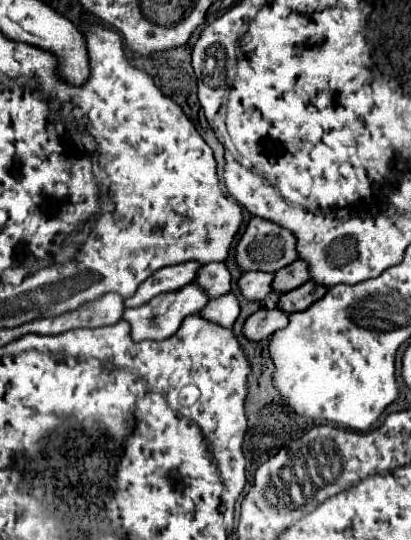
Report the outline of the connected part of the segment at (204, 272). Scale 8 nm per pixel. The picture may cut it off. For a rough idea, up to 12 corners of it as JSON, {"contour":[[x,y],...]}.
{"contour":[[208,263],[194,283],[210,299],[230,291],[232,273],[226,263]]}

